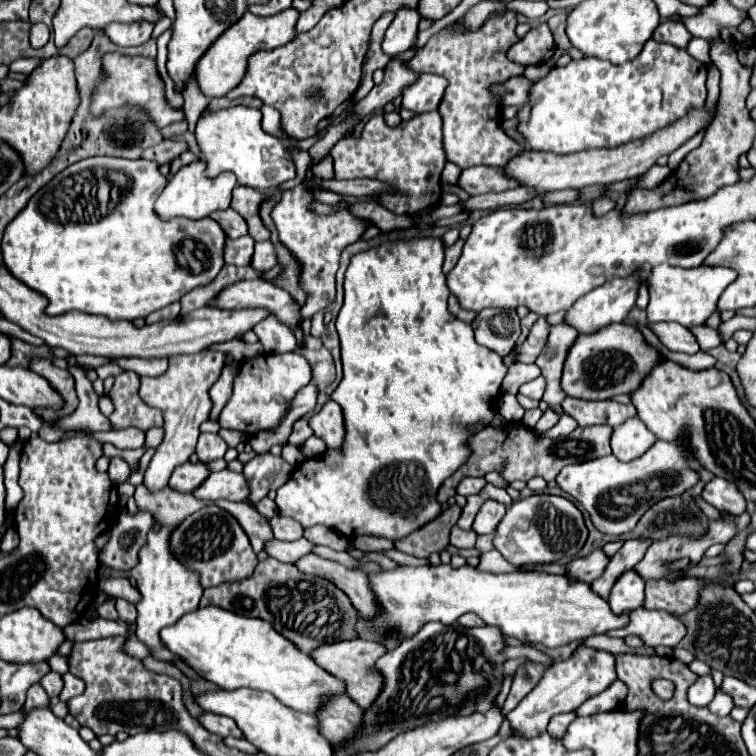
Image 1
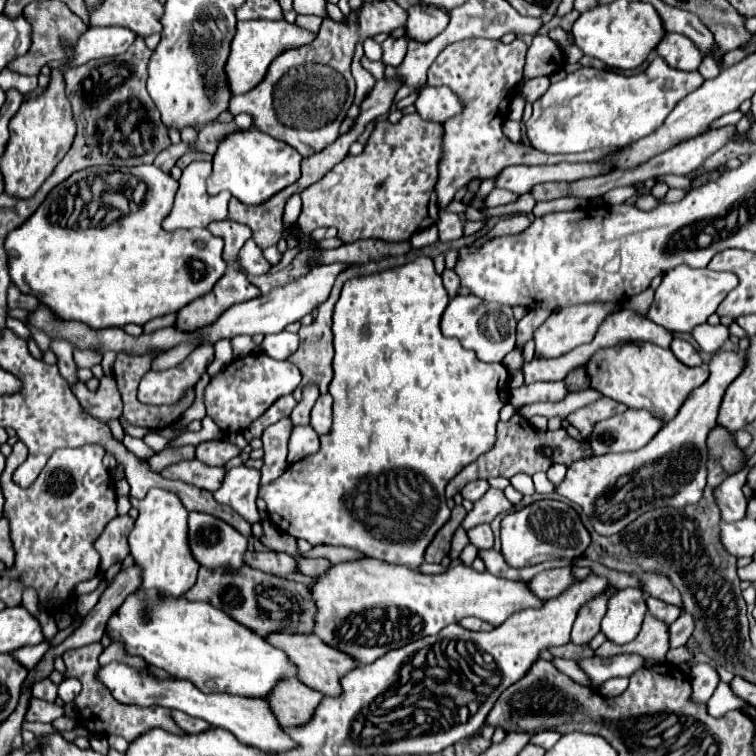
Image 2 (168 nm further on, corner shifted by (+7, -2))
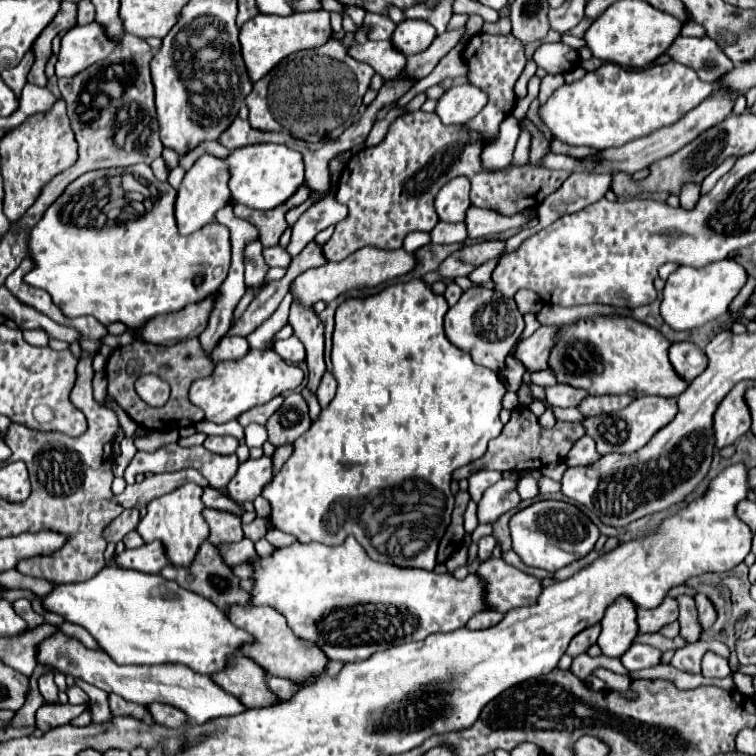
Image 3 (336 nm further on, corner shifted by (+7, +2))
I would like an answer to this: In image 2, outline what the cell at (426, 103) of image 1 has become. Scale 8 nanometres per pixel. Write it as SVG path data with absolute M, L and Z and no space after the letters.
M428 86L420 90L416 108L424 120L444 124L448 118L460 114L464 104L460 102L460 98L456 98L456 94L448 86L438 86L438 88Z

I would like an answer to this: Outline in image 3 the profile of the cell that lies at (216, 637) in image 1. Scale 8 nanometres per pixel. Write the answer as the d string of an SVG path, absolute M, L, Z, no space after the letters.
M116 566L102 568L86 582L56 586L44 600L44 608L62 614L66 622L86 628L96 638L100 648L118 664L184 664L198 674L212 676L228 668L228 656L238 654L238 650L256 642L246 630L234 626L226 612L222 612L218 606L212 606L208 598L188 592L176 586L172 580L164 580L160 574L122 570Z

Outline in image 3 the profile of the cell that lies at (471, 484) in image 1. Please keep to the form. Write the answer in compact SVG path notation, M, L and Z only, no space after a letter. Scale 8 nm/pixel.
M480 470L480 472L472 474L472 476L468 478L468 484L470 484L468 492L470 492L472 500L474 500L474 502L478 502L478 500L482 498L484 490L486 490L488 486L496 484L500 478L502 478L502 474L500 474L500 472L490 472L490 470Z

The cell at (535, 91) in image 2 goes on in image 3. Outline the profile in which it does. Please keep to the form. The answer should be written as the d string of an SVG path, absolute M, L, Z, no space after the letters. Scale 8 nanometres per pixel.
M556 74L556 76L544 76L542 78L542 84L540 84L540 96L538 96L538 100L540 100L540 104L544 104L544 100L548 100L548 96L560 86L560 84L564 84L564 78L562 78L562 74Z

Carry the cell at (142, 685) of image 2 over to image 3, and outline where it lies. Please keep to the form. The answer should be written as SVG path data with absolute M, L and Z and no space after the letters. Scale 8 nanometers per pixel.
M56 632L38 646L38 662L52 666L56 672L82 678L104 692L120 694L124 700L134 704L170 704L182 710L192 724L204 724L210 718L234 716L246 710L234 694L228 694L224 688L212 682L212 678L204 678L204 674L192 674L192 670L186 666L120 666L112 662L112 658L108 658L108 654L102 650L88 650L80 640L70 640L62 632Z

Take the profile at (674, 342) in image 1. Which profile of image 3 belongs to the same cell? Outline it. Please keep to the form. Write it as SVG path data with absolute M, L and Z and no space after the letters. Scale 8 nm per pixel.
M674 342L670 346L670 362L674 366L674 370L686 378L692 380L698 374L702 374L706 370L708 358L706 354L692 342Z

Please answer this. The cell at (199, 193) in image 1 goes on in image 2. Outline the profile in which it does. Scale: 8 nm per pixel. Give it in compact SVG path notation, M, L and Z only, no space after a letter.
M192 162L190 166L184 168L182 178L180 178L180 188L176 192L174 208L168 214L168 218L162 222L164 230L188 230L188 228L206 228L210 222L224 220L228 214L228 200L232 198L228 192L220 192L218 196L210 196L206 192L206 178L212 172L210 162Z

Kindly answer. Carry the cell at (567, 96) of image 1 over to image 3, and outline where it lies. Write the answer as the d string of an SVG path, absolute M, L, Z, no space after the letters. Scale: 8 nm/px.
M678 62L668 64L656 64L648 66L646 70L624 70L618 64L602 64L600 68L586 72L584 78L560 86L538 110L542 122L550 130L552 138L570 144L570 146L590 146L596 150L612 148L612 146L624 146L626 142L632 142L636 138L648 136L664 126L670 126L678 122L686 112L696 108L702 100L706 100L712 94L712 84L702 82L698 74Z

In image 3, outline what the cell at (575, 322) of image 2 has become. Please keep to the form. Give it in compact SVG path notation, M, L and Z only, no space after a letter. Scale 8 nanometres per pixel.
M540 326L530 338L522 340L516 348L516 356L524 362L528 372L548 368L552 346L556 346L560 326Z

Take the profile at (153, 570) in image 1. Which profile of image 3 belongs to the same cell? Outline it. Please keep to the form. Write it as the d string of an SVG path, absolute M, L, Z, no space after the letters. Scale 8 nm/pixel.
M188 482L170 494L154 498L148 504L146 516L136 526L136 532L142 536L144 542L154 542L154 540L162 542L164 552L172 566L188 568L192 564L192 560L196 558L202 542L208 538L208 524L202 518L204 504L202 504L200 496L202 496L202 486Z

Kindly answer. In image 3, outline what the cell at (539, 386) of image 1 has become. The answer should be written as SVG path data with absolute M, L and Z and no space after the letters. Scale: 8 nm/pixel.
M554 384L554 386L544 388L544 392L546 392L546 400L552 406L560 406L560 408L578 406L580 404L580 398L588 396L586 390L580 390L580 388L568 386L568 384Z

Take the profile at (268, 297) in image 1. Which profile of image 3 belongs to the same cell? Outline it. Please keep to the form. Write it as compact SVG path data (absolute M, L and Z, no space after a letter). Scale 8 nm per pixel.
M216 294L188 304L184 310L162 314L152 318L152 322L146 322L144 328L136 330L138 338L144 338L146 342L156 342L160 346L172 346L172 342L196 338L204 332L206 322L214 310Z

